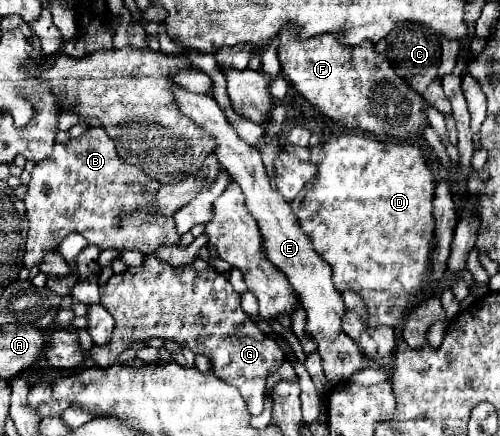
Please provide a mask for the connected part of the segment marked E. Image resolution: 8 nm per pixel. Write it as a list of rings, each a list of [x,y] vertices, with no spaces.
[[[176,89],[176,103],[180,105],[182,113],[188,113],[188,117],[192,117],[192,121],[198,121],[198,125],[204,127],[216,139],[214,153],[216,153],[220,165],[230,173],[230,177],[244,191],[248,211],[256,219],[258,229],[264,237],[264,247],[266,247],[268,259],[278,269],[284,269],[294,291],[300,295],[302,307],[308,315],[306,333],[318,343],[318,353],[322,357],[322,367],[324,367],[326,379],[332,383],[348,381],[356,371],[360,371],[368,365],[368,359],[360,353],[358,345],[340,327],[342,317],[344,317],[344,301],[342,301],[342,295],[336,293],[336,289],[332,285],[330,265],[324,263],[324,259],[312,247],[310,237],[302,231],[296,215],[292,213],[290,203],[280,195],[280,191],[276,191],[270,185],[270,177],[268,177],[268,171],[262,163],[258,149],[238,137],[234,127],[228,125],[226,115],[218,107],[218,103],[210,95],[190,93],[184,89]]]

